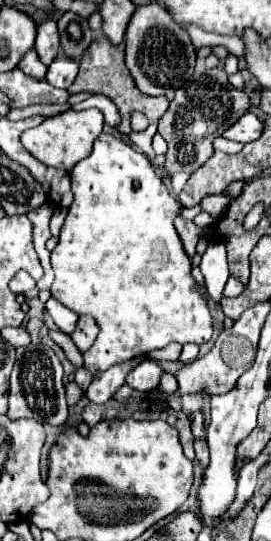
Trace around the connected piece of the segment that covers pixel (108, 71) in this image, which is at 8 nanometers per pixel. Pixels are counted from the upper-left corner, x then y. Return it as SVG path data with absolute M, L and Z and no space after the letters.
M97 31L93 37L91 47L85 51L81 63L79 63L79 75L75 79L75 83L69 87L71 93L81 93L81 91L89 91L89 93L103 93L107 97L111 97L111 101L117 105L119 113L121 113L121 121L117 123L117 131L121 135L129 135L131 133L131 125L129 125L129 117L131 111L141 111L147 115L149 121L157 121L167 109L169 109L169 99L165 97L149 97L145 93L141 93L135 87L135 81L131 79L131 73L125 67L125 47L121 45L113 45L109 43L109 39Z

